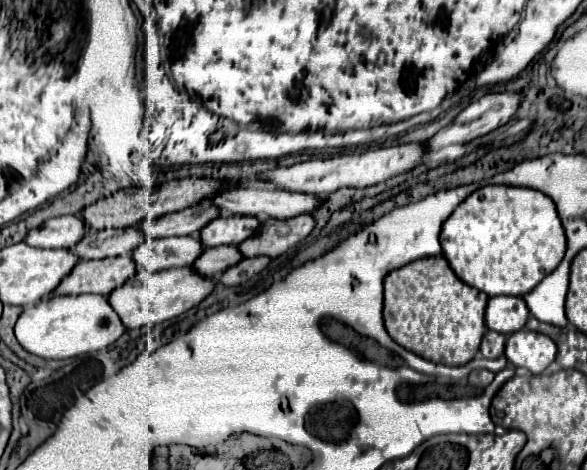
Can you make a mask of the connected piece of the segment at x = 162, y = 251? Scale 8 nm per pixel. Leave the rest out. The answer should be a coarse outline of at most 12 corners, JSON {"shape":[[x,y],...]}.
{"shape":[[198,238],[144,240],[130,256],[148,270],[192,266]]}

